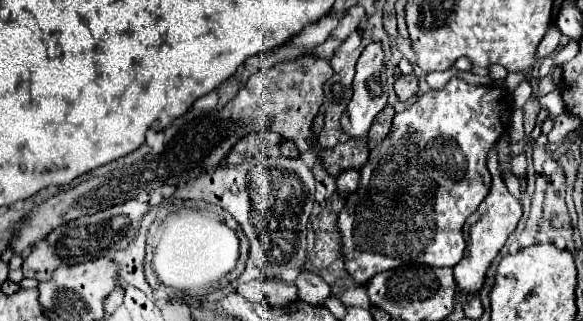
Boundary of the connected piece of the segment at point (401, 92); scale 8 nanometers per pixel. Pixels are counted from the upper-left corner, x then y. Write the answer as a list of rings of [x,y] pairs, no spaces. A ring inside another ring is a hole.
[[[403,75],[395,81],[395,95],[399,101],[407,101],[417,93],[417,77],[415,75]]]

